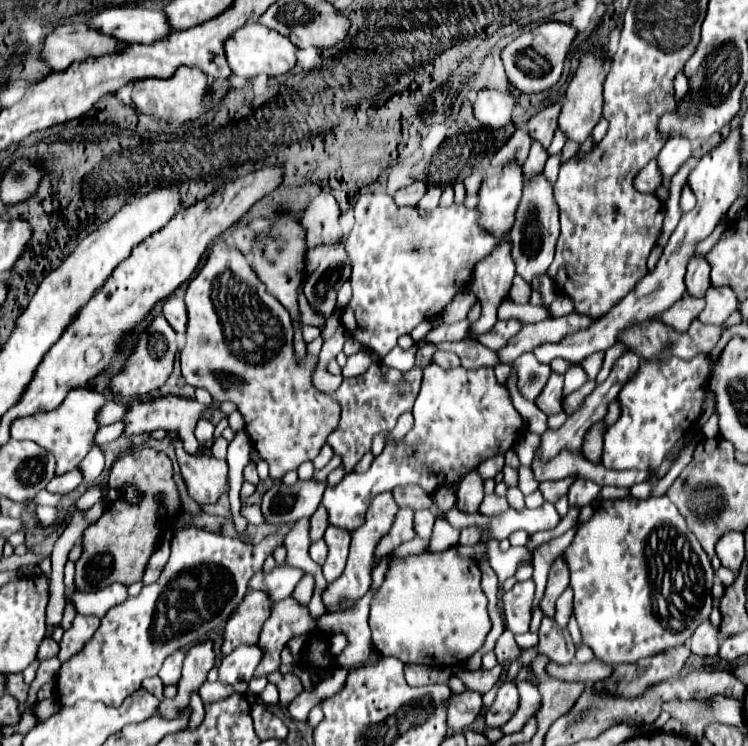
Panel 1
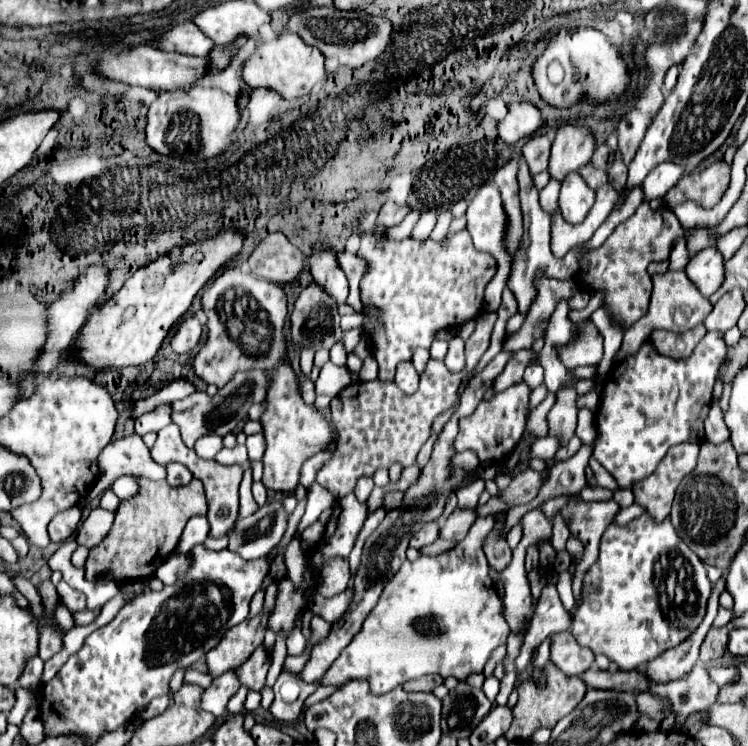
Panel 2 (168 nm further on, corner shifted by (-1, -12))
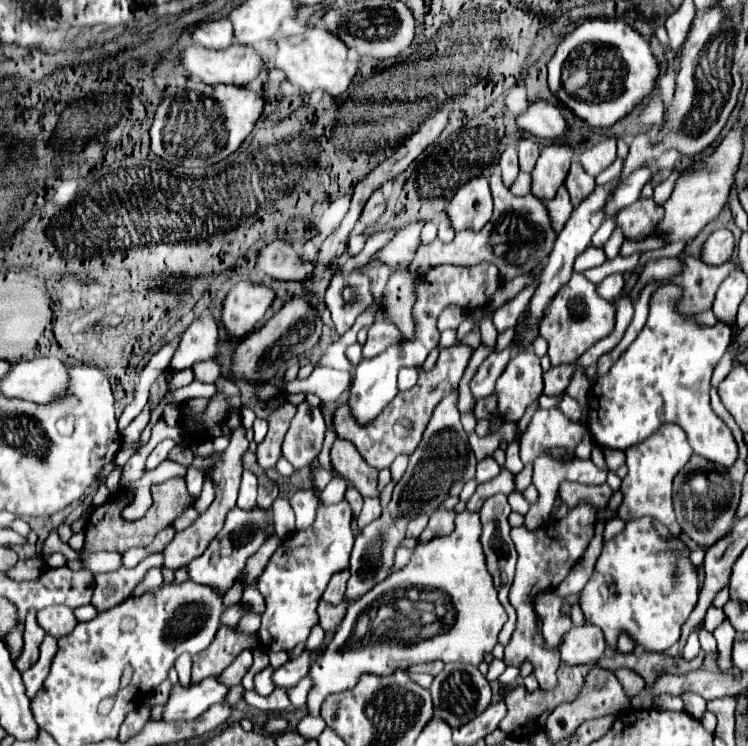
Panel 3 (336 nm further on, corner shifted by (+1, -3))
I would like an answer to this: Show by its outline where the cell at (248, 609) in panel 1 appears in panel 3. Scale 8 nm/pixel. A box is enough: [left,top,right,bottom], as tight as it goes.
[191,627,253,683]

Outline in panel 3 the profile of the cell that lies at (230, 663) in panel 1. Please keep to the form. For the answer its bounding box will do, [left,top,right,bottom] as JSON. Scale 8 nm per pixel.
[163,677,227,721]

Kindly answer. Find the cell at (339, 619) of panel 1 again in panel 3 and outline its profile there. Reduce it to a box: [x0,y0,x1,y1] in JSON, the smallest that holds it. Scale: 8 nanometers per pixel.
[289,677,311,709]

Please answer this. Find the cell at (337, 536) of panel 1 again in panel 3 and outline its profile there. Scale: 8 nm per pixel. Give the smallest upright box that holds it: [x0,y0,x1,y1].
[323,571,349,605]

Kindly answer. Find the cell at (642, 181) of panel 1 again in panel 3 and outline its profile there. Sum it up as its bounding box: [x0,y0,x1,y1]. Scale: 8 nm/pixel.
[499,147,519,187]

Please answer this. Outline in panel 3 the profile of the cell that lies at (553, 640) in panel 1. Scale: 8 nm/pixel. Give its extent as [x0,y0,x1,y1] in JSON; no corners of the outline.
[559,625,605,665]

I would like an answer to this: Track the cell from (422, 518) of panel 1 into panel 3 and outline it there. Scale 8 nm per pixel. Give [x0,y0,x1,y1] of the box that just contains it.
[405,515,427,539]

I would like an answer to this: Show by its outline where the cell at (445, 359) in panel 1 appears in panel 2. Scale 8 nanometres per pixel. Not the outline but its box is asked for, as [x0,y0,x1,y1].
[445,336,465,372]

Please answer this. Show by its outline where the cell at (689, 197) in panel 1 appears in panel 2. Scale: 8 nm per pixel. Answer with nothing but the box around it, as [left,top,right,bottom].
[665,160,731,208]

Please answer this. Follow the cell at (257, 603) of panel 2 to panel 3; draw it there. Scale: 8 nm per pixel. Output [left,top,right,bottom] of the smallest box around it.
[220,604,245,626]

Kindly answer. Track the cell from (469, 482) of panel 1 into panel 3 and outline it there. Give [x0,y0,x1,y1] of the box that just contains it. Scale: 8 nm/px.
[419,511,455,543]

